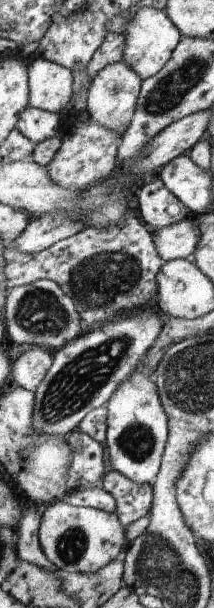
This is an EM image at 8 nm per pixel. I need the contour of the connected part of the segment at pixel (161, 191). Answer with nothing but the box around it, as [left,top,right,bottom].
[137,181,192,229]

